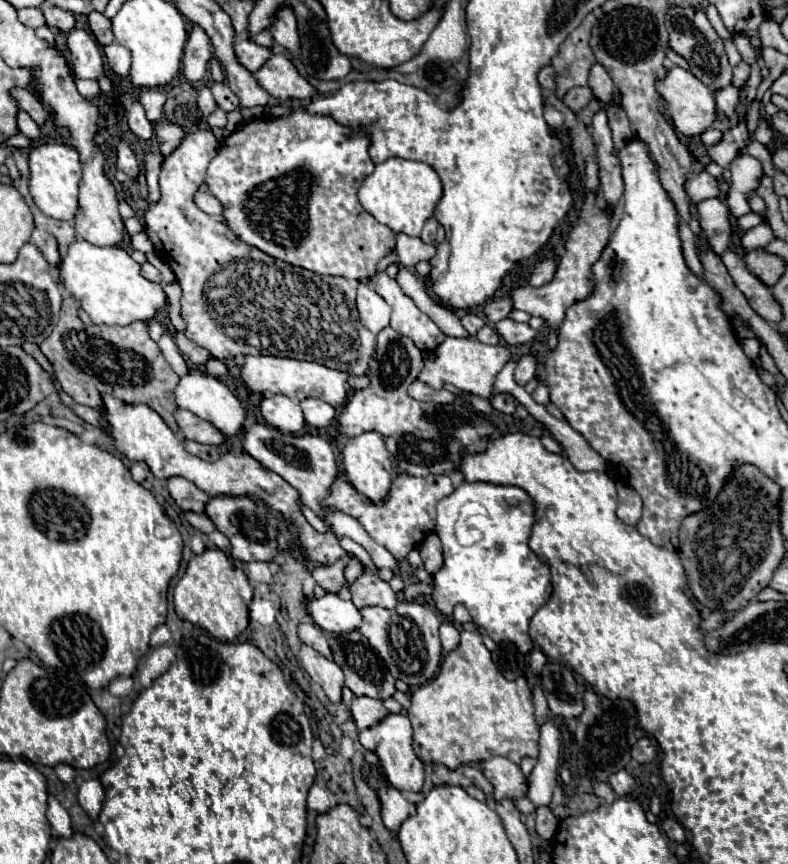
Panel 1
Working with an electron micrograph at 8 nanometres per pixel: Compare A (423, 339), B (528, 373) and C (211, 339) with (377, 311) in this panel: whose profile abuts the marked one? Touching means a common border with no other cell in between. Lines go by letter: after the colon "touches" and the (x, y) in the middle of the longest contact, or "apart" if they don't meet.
A: touches (384, 300)
B: apart
C: touches (358, 313)

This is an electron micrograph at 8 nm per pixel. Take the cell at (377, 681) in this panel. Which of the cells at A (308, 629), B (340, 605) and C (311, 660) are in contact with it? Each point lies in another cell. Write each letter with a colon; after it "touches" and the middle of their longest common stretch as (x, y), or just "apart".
A: touches (329, 647)
B: touches (342, 633)
C: touches (340, 670)

